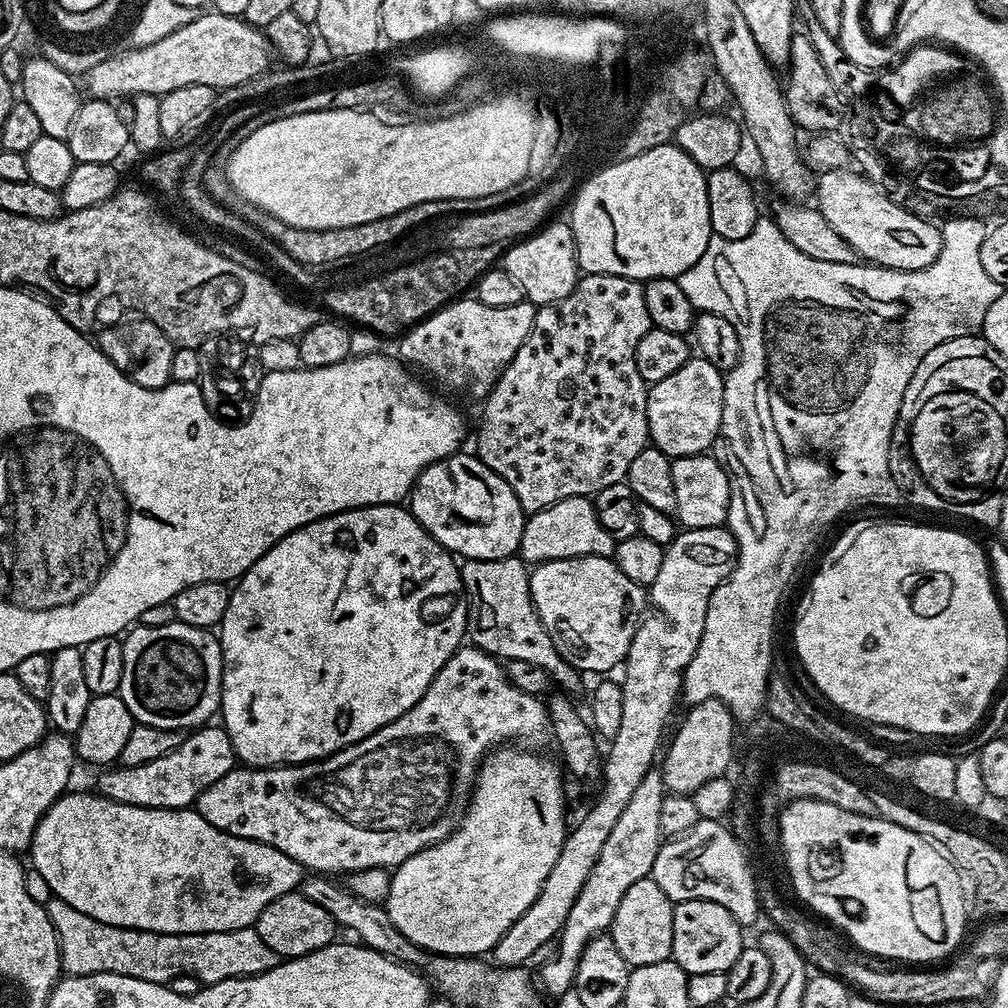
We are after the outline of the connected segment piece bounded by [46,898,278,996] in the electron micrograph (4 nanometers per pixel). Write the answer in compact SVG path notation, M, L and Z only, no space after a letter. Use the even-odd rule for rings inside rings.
M55 898L49 900L46 907L60 943L60 967L70 976L95 972L126 974L130 978L142 978L155 984L170 982L169 988L176 994L189 996L197 991L200 984L207 986L231 976L253 976L270 970L278 962L276 952L258 938L255 927L175 936L103 924ZM183 972L188 976L197 976L200 981L180 976Z

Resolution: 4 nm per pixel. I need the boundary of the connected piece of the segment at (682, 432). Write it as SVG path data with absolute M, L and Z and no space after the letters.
M690 358L670 378L662 378L662 382L651 385L648 390L648 435L651 443L662 449L670 458L677 456L699 456L707 453L712 443L717 443L722 426L722 406L724 405L725 373L715 368L710 361L703 358Z

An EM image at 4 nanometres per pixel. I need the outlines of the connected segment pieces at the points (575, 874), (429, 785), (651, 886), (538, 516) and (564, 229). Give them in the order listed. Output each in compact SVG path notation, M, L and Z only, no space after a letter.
M724 526L677 531L671 544L665 547L658 578L650 585L650 604L656 607L656 613L645 615L641 620L622 665L622 723L618 734L610 737L612 745L606 748L602 760L604 789L592 809L581 818L580 825L565 835L558 862L554 862L550 874L546 874L546 882L542 882L538 898L530 902L530 910L526 910L492 947L493 965L500 968L527 965L531 956L538 955L559 937L578 894L582 894L582 886L586 886L586 878L590 878L590 870L594 870L594 862L598 862L598 854L602 854L602 845L610 830L614 830L622 810L626 810L634 789L657 763L664 727L672 716L676 699L679 701L682 696L684 668L694 658L694 650L698 650L706 626L708 603L735 565L736 539Z
M461 646L456 653L438 670L434 682L422 694L422 698L409 712L402 714L394 722L382 726L374 734L362 738L356 744L346 746L342 751L335 752L333 756L325 756L323 760L311 760L308 764L281 764L278 768L250 768L237 766L228 772L218 782L206 786L202 794L196 799L194 811L202 814L210 826L214 826L219 832L229 832L231 836L246 838L254 842L262 842L282 850L282 854L290 854L294 862L298 862L305 870L311 870L316 874L334 874L332 872L357 872L358 870L370 870L371 868L387 868L395 870L399 864L406 862L414 854L418 854L424 848L437 844L450 835L456 825L460 823L468 806L470 793L474 787L474 777L485 763L486 757L493 750L501 747L505 742L519 742L524 746L536 746L540 739L550 732L547 703L540 696L531 696L526 690L518 690L510 682L505 665L495 656L489 656L481 648L475 646Z
M651 878L634 882L634 886L622 894L622 902L618 902L618 910L614 910L610 935L614 946L618 946L618 954L622 954L629 966L650 966L650 962L662 962L671 957L674 942L673 907L671 898Z
M575 496L574 498L562 498L562 502L554 502L542 510L531 513L525 519L518 555L521 560L532 566L541 564L547 560L578 558L579 556L611 557L615 553L617 543L613 536L606 534L606 529L602 527L602 522L598 522L595 503L589 497Z
M549 222L530 236L513 243L503 253L502 266L522 286L525 297L530 304L556 304L570 290L574 290L578 279L578 265L576 262L576 243L572 233L571 223L556 224Z

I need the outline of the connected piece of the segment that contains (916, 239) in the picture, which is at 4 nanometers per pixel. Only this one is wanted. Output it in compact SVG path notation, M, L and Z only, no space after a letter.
M835 168L819 173L814 184L814 204L822 218L834 226L846 242L856 251L857 257L882 268L896 268L899 272L913 272L928 268L938 258L944 245L944 233L931 223L931 219L915 216L891 200L867 176L848 168Z

